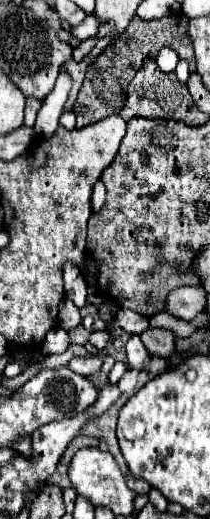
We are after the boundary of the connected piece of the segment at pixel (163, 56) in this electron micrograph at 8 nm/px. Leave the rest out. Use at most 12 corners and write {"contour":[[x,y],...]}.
{"contour":[[173,49],[157,55],[161,73],[173,73],[179,57]]}

